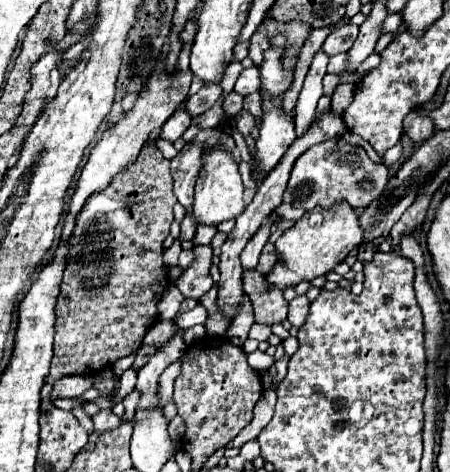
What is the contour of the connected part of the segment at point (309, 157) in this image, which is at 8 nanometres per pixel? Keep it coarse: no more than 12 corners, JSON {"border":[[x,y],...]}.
{"border":[[343,138],[295,160],[283,202],[365,208],[387,166]]}

